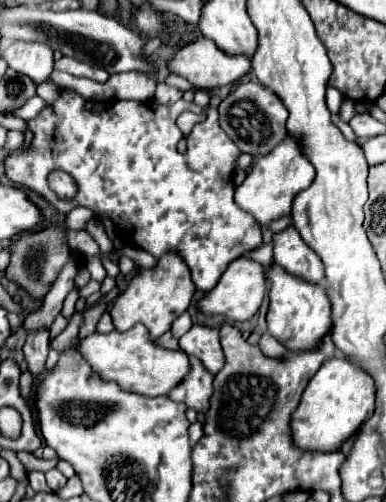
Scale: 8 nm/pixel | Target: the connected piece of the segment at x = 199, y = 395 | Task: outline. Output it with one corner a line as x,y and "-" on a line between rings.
191,356
189,376
169,394
171,400
183,402
185,406
207,414
207,404
213,392
213,376
203,368
203,364

